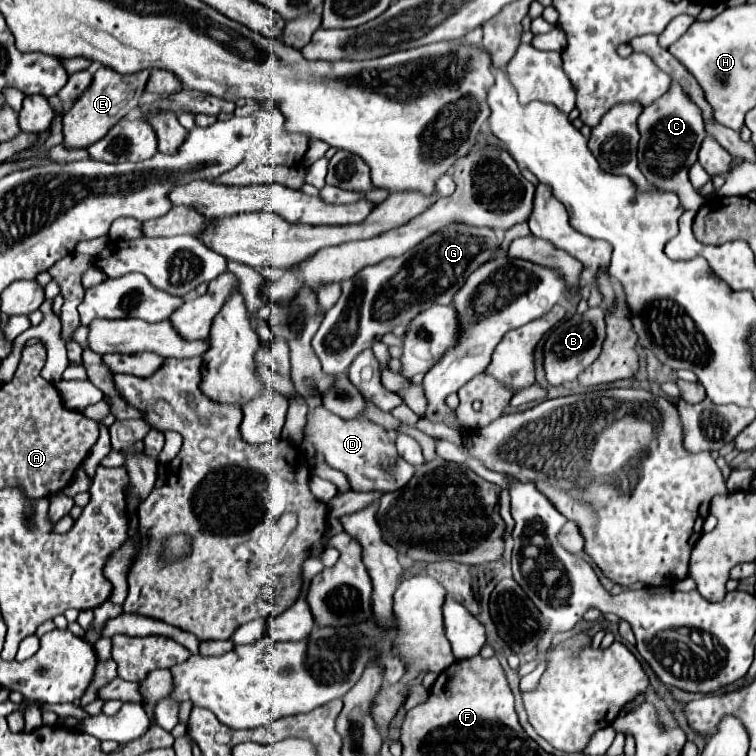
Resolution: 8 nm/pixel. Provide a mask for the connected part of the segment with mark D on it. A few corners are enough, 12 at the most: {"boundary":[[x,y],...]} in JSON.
{"boundary":[[321,406],[305,434],[355,492],[395,492],[415,474],[389,432]]}

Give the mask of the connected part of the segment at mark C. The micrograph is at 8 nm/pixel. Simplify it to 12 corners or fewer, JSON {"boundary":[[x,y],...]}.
{"boundary":[[679,82],[639,116],[639,170],[685,210],[705,138]]}

